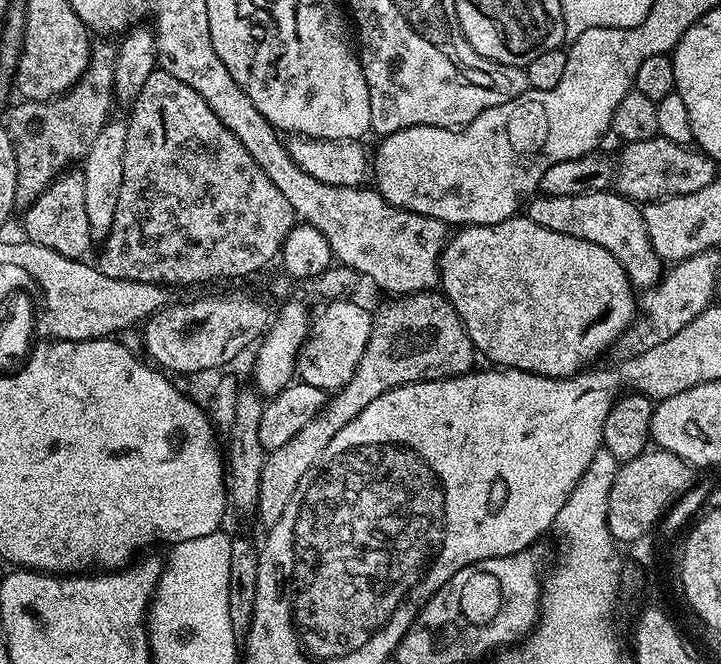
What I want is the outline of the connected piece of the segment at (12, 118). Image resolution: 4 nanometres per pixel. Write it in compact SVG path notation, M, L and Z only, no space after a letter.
M100 42L91 45L92 57L80 81L61 96L53 100L24 100L13 103L7 109L8 137L12 143L12 153L16 163L16 202L17 205L33 204L65 170L75 162L83 161L90 150L94 138L109 123L108 110L114 105L112 82L116 44Z

